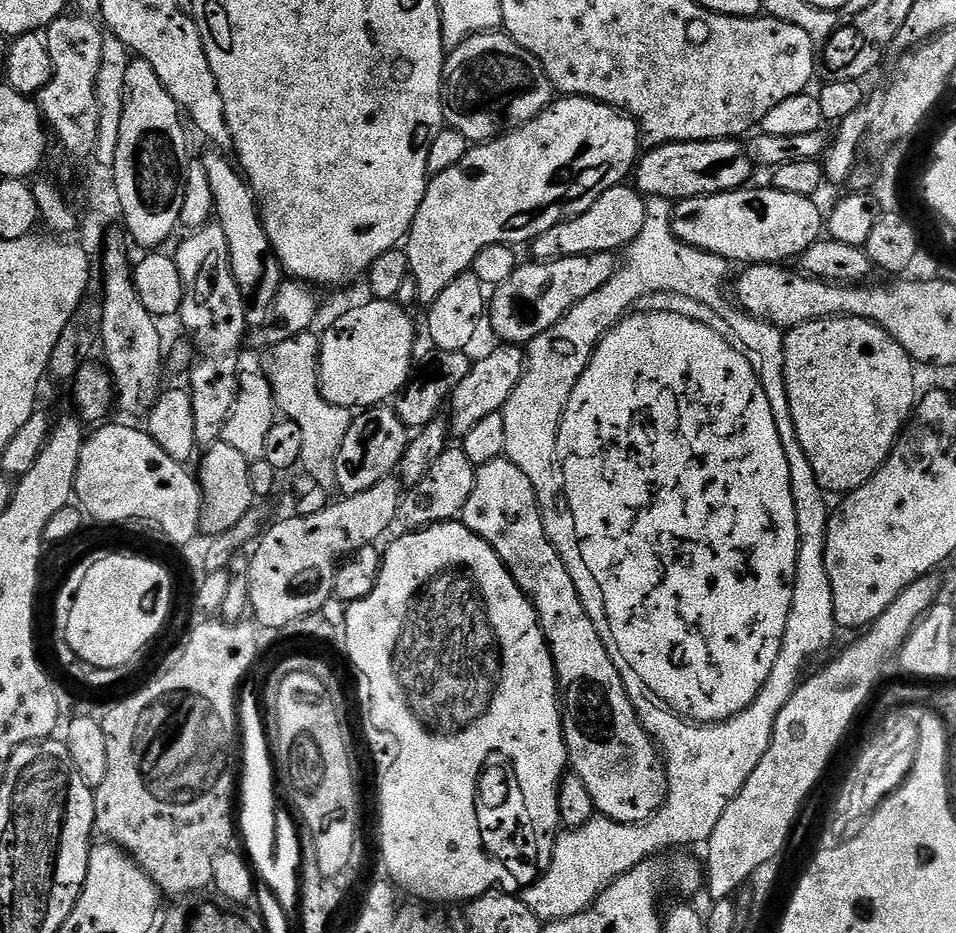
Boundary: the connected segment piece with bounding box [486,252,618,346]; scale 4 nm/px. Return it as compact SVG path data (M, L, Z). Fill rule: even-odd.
M595 252L589 256L567 256L557 260L532 258L529 261L529 264L521 263L517 266L514 274L506 278L506 282L493 287L486 304L487 323L492 323L492 332L497 336L497 341L505 344L527 346L534 338L538 338L538 334L553 328L571 308L578 306L578 302L582 302L582 298L590 298L594 290L600 290L602 286L606 286L606 282L614 278L618 267L616 252Z

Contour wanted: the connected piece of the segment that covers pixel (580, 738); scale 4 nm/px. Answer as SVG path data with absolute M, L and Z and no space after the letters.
M507 458L479 465L474 491L470 494L470 502L466 502L464 507L462 522L471 532L478 534L478 538L485 540L494 554L498 554L538 614L556 667L556 686L560 698L560 717L564 723L564 741L568 747L568 762L575 776L582 778L582 786L586 786L590 798L594 798L597 813L619 824L641 824L649 820L668 801L666 761L658 751L652 735L642 726L628 697L624 677L609 658L602 638L598 638L598 630L594 630L594 622L590 622L590 614L586 614L582 606L582 598L578 598L578 590L574 590L574 578L570 578L570 570L566 570L558 550L554 550L546 534L530 478L526 478L526 474L522 474L522 470L518 470L518 466L514 466L514 462Z

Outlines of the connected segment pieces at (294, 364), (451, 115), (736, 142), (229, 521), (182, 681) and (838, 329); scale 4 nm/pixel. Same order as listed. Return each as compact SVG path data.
M309 330L274 346L268 353L268 368L266 375L272 387L272 396L276 399L276 406L281 417L298 422L302 430L302 468L312 475L311 483L318 488L332 490L336 488L336 459L338 450L342 450L342 442L346 442L346 434L350 430L354 419L353 409L334 406L326 402L320 389L320 336Z
M503 31L479 32L468 36L456 48L447 53L444 62L444 118L447 127L458 130L470 142L496 140L505 132L513 132L530 122L542 110L546 110L554 99L554 89L542 62L534 58L518 42L514 42Z
M739 139L687 140L677 144L664 144L661 148L645 151L634 169L635 187L645 197L661 196L663 200L679 202L734 192L749 183L754 161L749 149Z
M223 442L214 443L203 449L199 460L198 483L203 504L200 514L200 530L205 537L211 538L238 526L238 522L242 522L244 515L254 507L248 469L250 461L242 454L238 454L234 446Z
M204 618L184 636L184 641L169 654L160 668L160 673L145 686L141 692L120 700L105 716L102 716L106 734L106 778L102 786L94 790L96 798L96 826L105 841L127 852L136 864L155 882L165 897L179 898L189 896L191 892L204 892L213 887L214 862L218 854L229 847L232 835L237 835L238 824L234 819L234 797L238 792L238 713L236 714L236 691L240 688L240 679L252 668L256 655L260 652L261 629L252 622L228 623L223 618Z
M834 316L831 320L811 320L800 324L796 328L787 329L784 338L784 377L786 378L786 398L790 398L790 414L794 418L794 430L798 430L798 442L802 442L802 450L806 450L806 458L810 458L810 467L814 469L814 478L818 478L818 486L824 488L825 493L840 492L847 494L858 490L878 471L886 462L892 448L896 445L896 439L904 431L917 403L916 372L912 357L902 350L902 346L886 330L882 330L876 324L862 318L853 316Z

